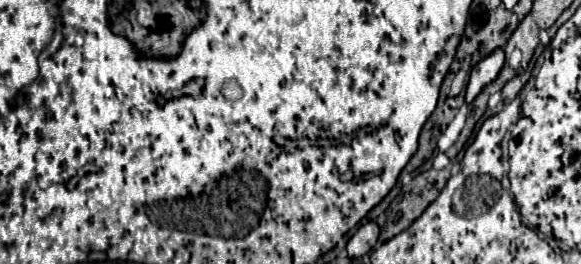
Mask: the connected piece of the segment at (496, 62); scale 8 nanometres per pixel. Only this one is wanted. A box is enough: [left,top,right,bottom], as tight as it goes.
[466,49,504,103]

